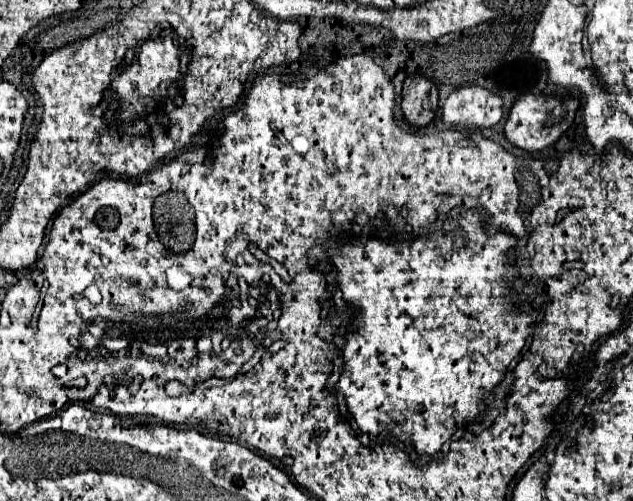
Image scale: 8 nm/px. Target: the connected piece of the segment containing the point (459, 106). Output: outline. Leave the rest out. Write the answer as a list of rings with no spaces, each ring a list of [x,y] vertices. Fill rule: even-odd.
[[[461,87],[453,91],[443,107],[443,121],[453,127],[485,129],[503,117],[503,99],[497,91],[485,87]]]

